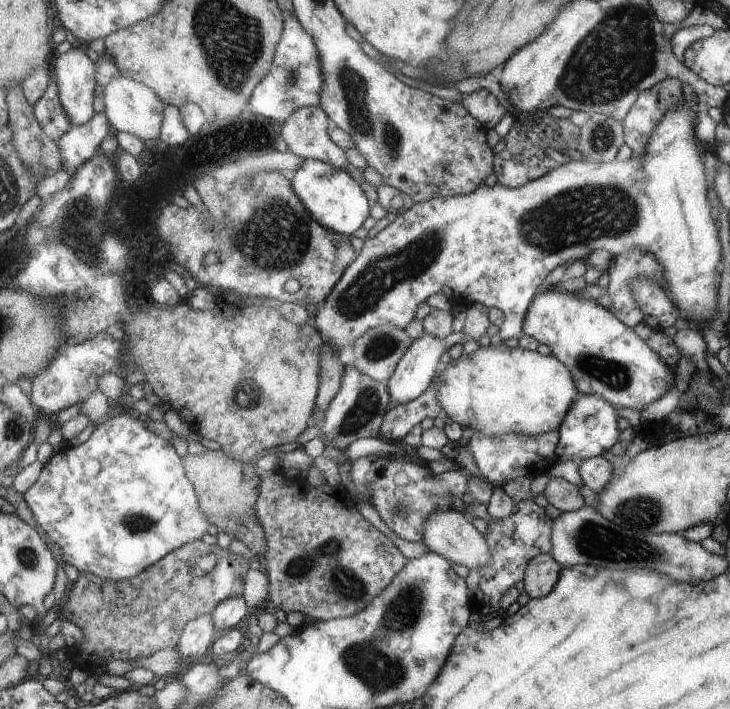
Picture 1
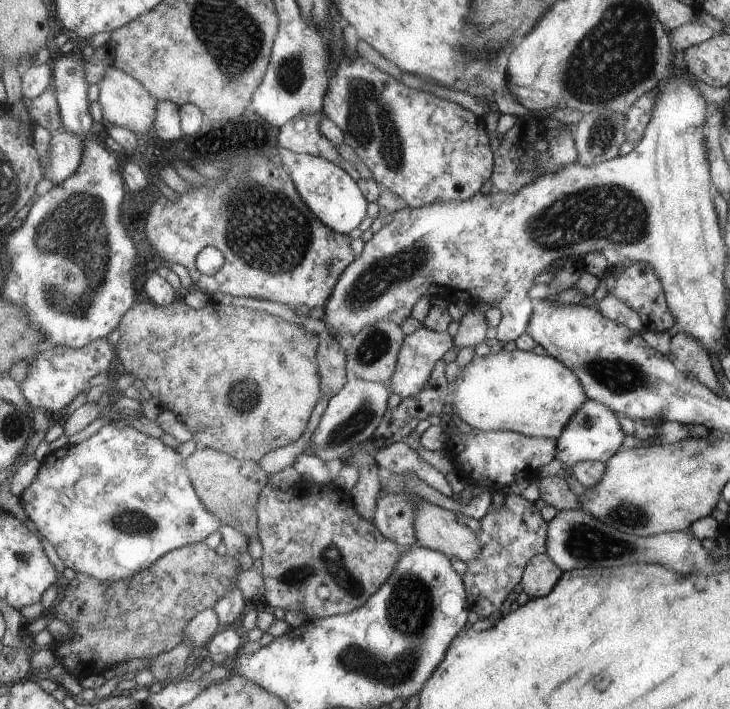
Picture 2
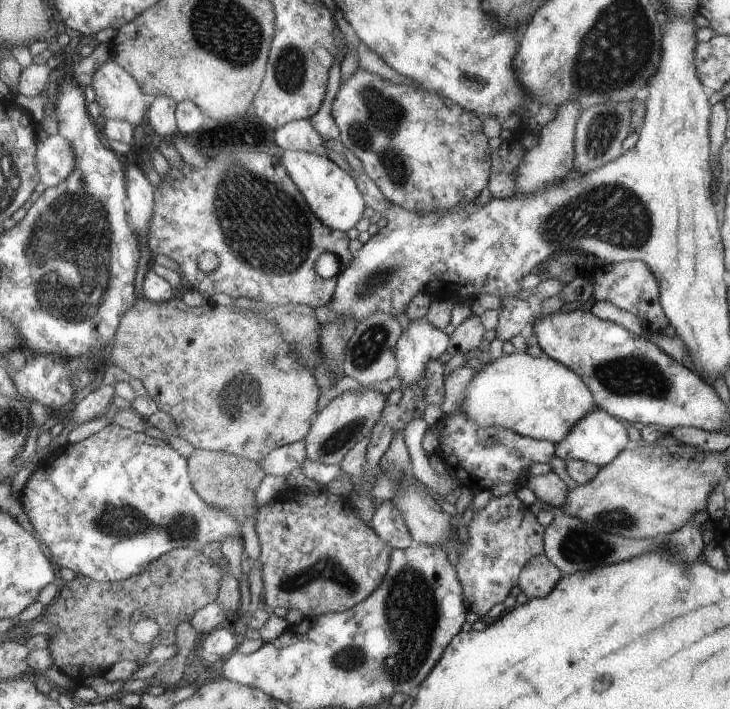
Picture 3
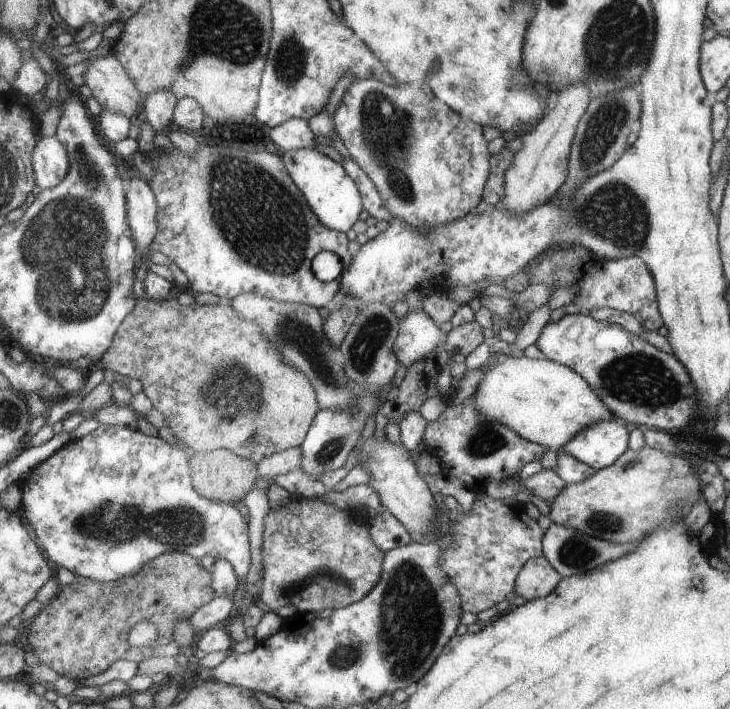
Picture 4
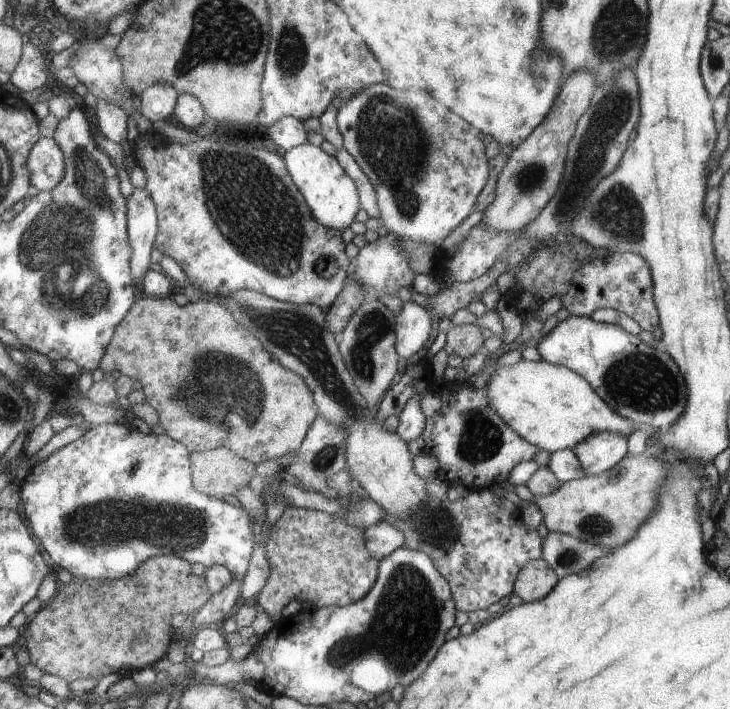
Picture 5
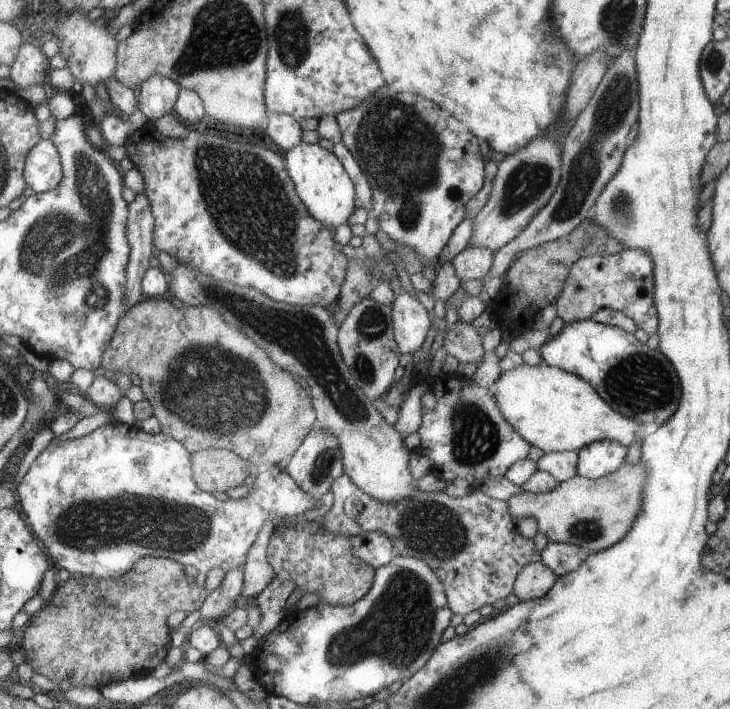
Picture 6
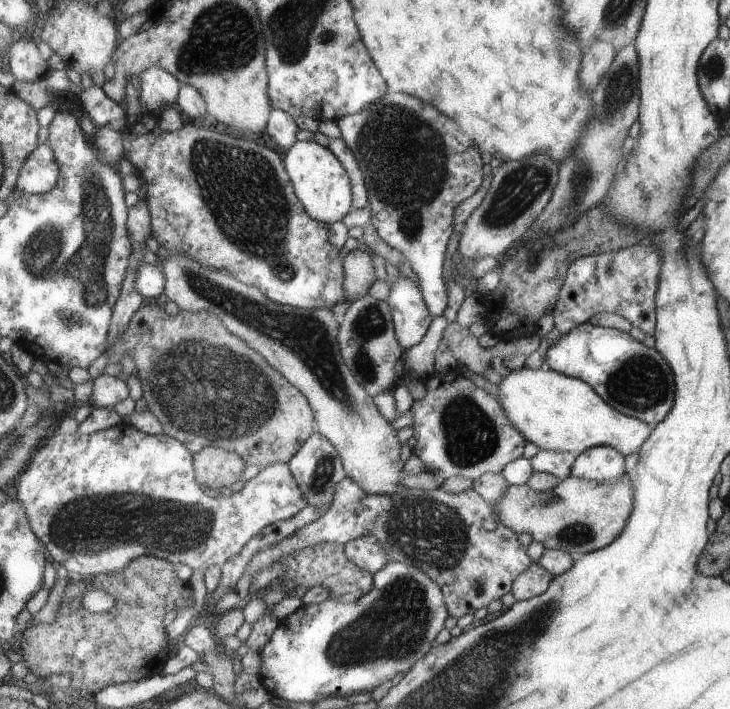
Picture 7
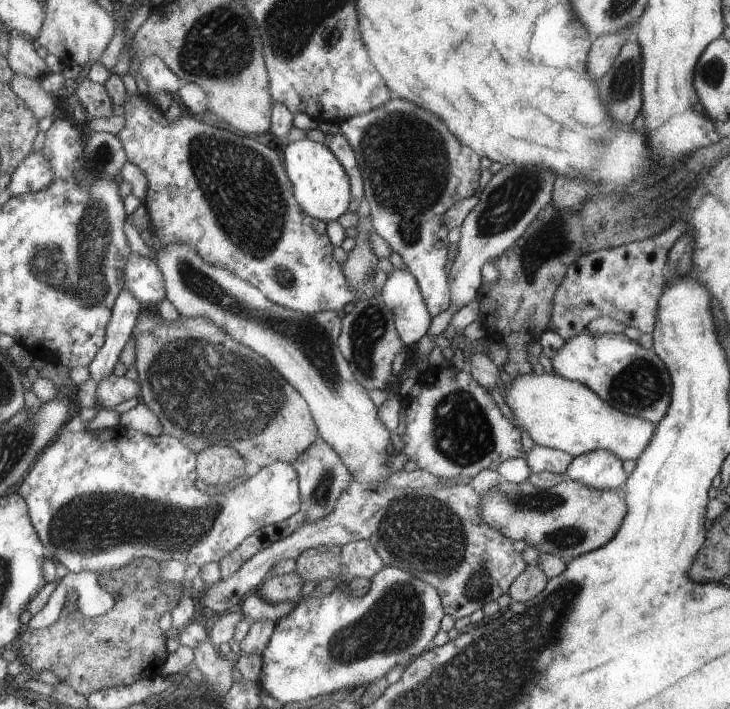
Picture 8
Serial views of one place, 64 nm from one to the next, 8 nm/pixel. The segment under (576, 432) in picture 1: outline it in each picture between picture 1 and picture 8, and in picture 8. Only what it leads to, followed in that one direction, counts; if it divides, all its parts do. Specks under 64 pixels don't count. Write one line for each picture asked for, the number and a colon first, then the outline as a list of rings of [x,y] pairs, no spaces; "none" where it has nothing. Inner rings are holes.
2: [[[587,400],[559,438],[557,460],[565,466],[575,466],[579,462],[609,462],[619,452],[625,438],[627,436],[621,430],[619,414],[599,400]]]
3: [[[595,408],[593,412],[589,412],[589,416],[585,416],[575,424],[575,428],[567,434],[567,438],[561,440],[561,444],[557,444],[557,456],[565,462],[579,460],[579,462],[591,462],[605,468],[613,464],[613,460],[617,460],[621,452],[625,452],[627,442],[629,442],[629,434],[623,420],[619,420],[617,416],[613,416],[603,408]]]
4: [[[619,418],[597,422],[577,434],[567,446],[557,450],[557,454],[575,456],[599,472],[613,466],[629,452],[629,432],[631,426]]]
5: [[[601,432],[591,436],[589,440],[583,440],[573,450],[577,452],[579,462],[585,468],[585,474],[601,476],[603,472],[617,468],[617,464],[621,464],[621,460],[629,456],[627,440],[629,438],[615,432]]]
6: [[[599,440],[579,450],[577,472],[581,478],[597,480],[617,472],[627,458],[627,446],[613,440]]]
7: [[[597,446],[589,452],[583,452],[573,466],[573,476],[581,480],[613,482],[627,476],[625,454],[613,446]]]
8: [[[597,450],[575,458],[565,476],[609,492],[623,488],[631,478],[631,474],[623,468],[623,462],[625,460],[613,450]]]

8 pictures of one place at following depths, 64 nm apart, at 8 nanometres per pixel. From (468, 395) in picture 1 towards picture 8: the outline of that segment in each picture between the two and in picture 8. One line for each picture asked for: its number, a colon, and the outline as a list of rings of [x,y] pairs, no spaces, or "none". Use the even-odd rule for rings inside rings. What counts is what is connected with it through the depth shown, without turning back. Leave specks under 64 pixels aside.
2: [[[527,350],[491,352],[459,368],[449,394],[451,410],[473,430],[517,432],[531,438],[559,440],[589,400],[579,376],[555,356],[539,356]]]
3: [[[515,352],[485,364],[479,372],[475,370],[461,408],[481,428],[505,428],[525,438],[561,444],[575,424],[599,406],[589,384],[569,366],[551,356],[543,358]]]
4: [[[507,358],[485,372],[475,394],[475,406],[483,418],[491,422],[497,420],[519,432],[523,438],[555,452],[567,446],[577,434],[585,432],[585,428],[605,420],[617,420],[613,410],[601,402],[601,396],[597,396],[585,376],[549,358]]]
5: [[[521,360],[515,366],[499,366],[487,392],[491,408],[495,408],[521,438],[551,454],[573,450],[583,440],[601,432],[615,432],[625,438],[637,432],[635,422],[617,414],[603,398],[599,398],[597,390],[593,390],[581,374],[565,366],[549,364],[547,360]]]
6: [[[541,362],[539,366],[517,366],[511,372],[503,372],[491,386],[493,398],[507,418],[507,422],[535,448],[543,452],[579,452],[581,448],[599,442],[613,440],[623,446],[631,446],[643,438],[641,422],[627,418],[613,410],[597,390],[583,378]]]
7: [[[547,366],[541,370],[521,368],[505,376],[499,384],[499,402],[509,422],[513,422],[513,428],[517,428],[527,442],[533,442],[539,450],[547,452],[573,452],[581,456],[597,446],[613,446],[629,456],[641,452],[649,436],[653,436],[649,424],[613,410],[613,406],[599,398],[597,390],[587,382]]]
8: [[[547,370],[541,376],[533,372],[517,378],[515,382],[511,380],[507,406],[515,424],[523,428],[537,446],[569,452],[575,458],[597,450],[613,450],[623,460],[639,460],[657,432],[657,424],[613,408],[587,384]]]

